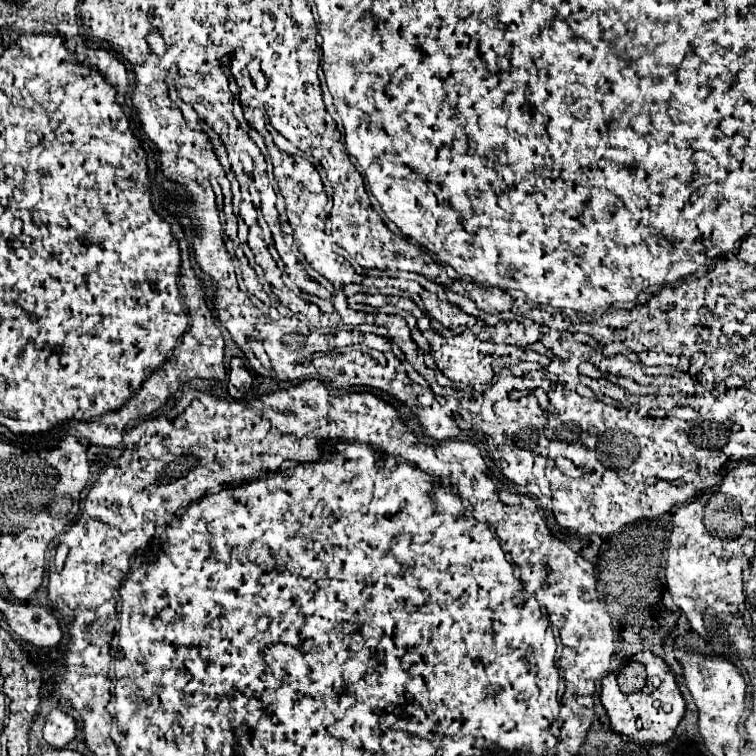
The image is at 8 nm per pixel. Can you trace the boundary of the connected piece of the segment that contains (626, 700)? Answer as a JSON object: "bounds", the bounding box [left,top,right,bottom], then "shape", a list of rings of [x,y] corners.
{"bounds":[601,651,685,745],"shape":[[[641,651],[633,655],[635,661],[641,661],[647,667],[647,683],[637,693],[621,693],[617,683],[617,673],[609,673],[601,683],[601,703],[609,715],[611,727],[615,733],[623,735],[625,741],[635,741],[639,745],[643,743],[665,743],[671,739],[675,727],[683,719],[685,713],[685,699],[679,691],[679,685],[675,681],[675,673],[665,663],[663,657],[653,657],[651,651]]]}

